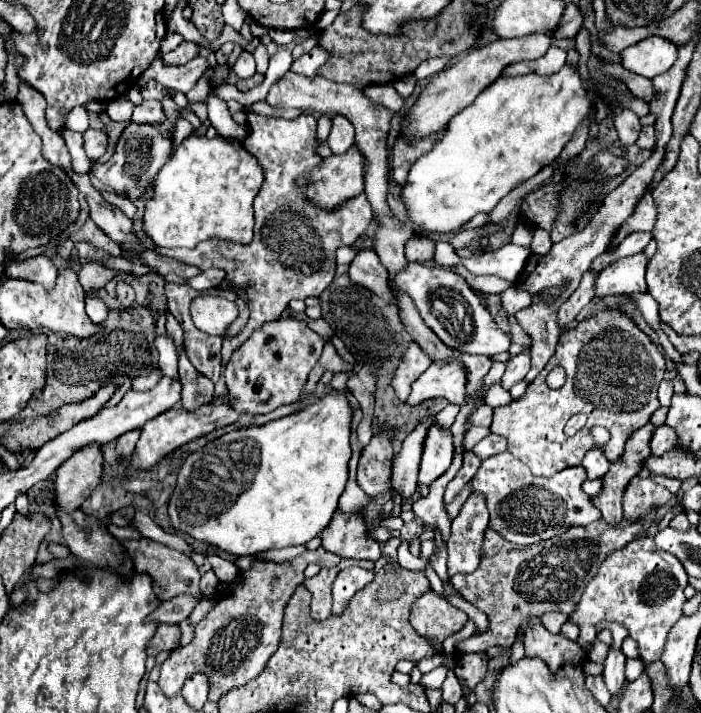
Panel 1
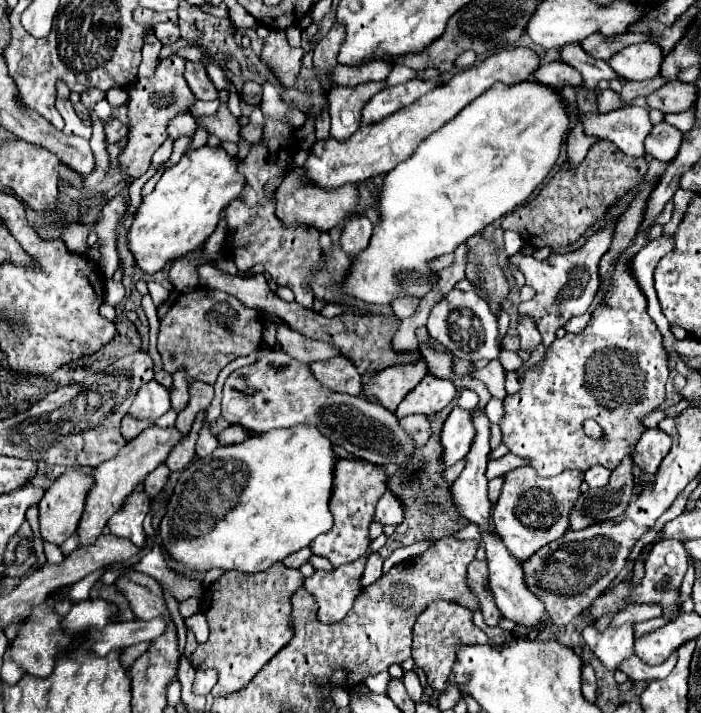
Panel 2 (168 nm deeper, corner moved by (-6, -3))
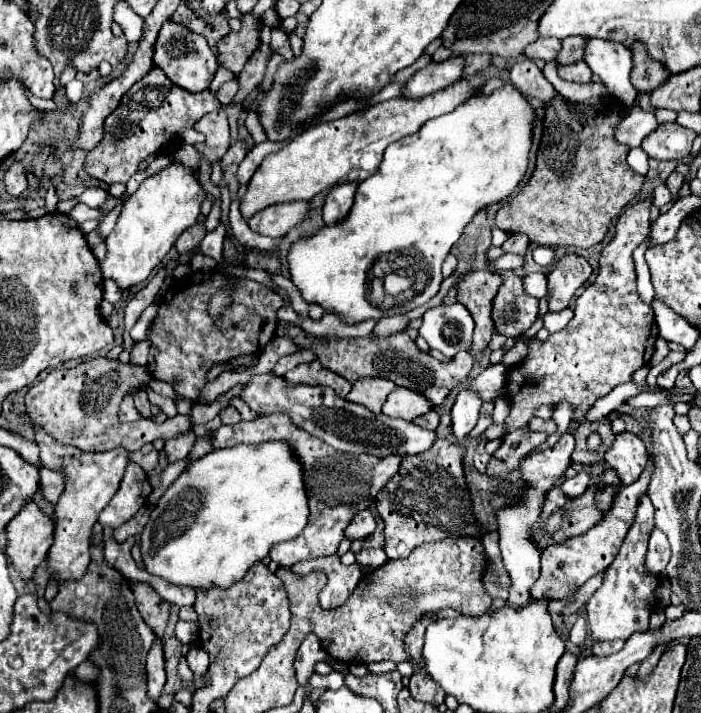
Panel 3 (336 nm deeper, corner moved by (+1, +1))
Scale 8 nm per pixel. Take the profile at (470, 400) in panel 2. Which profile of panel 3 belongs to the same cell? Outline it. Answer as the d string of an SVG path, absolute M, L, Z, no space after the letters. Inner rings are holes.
M496 364L496 366L488 366L476 380L472 380L468 384L470 390L480 392L480 396L486 402L492 402L498 398L498 390L502 388L502 374L506 372L504 364Z

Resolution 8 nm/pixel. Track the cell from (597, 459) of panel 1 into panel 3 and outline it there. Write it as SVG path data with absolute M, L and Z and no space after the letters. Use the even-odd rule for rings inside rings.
M578 472L578 476L564 480L558 488L560 488L562 496L576 498L576 496L580 496L580 494L584 494L584 492L586 492L586 488L588 488L588 484L590 484L590 482L592 482L592 478L588 476L588 472Z

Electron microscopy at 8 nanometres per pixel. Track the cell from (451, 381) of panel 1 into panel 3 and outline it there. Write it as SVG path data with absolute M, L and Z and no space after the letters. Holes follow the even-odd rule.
M394 388L382 406L382 412L386 416L402 418L406 422L412 422L414 418L422 416L428 410L432 410L432 404L428 404L428 400L424 400L424 396L408 390L408 388Z

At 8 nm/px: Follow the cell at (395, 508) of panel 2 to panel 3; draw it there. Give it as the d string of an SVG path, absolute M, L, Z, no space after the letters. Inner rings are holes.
M364 510L364 512L358 512L352 522L348 524L348 528L344 530L344 536L350 538L350 540L360 540L360 538L366 538L374 532L376 528L376 520L372 516L370 510Z

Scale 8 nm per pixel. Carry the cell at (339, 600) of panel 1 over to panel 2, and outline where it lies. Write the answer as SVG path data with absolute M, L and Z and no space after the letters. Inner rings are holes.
M373 552L373 554L367 558L365 572L363 572L363 576L359 578L359 586L361 586L361 588L367 588L369 584L377 582L377 580L381 578L381 574L383 574L383 558L381 558L377 552Z

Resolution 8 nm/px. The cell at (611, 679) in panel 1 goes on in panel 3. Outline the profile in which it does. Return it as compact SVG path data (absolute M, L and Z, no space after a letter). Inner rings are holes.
M644 494L638 502L638 510L634 522L620 546L616 560L608 566L602 578L602 586L592 594L586 604L588 626L592 632L592 640L628 640L634 632L646 632L650 614L656 606L656 588L660 586L660 578L654 578L646 568L646 546L648 536L654 528L652 520L652 502Z

